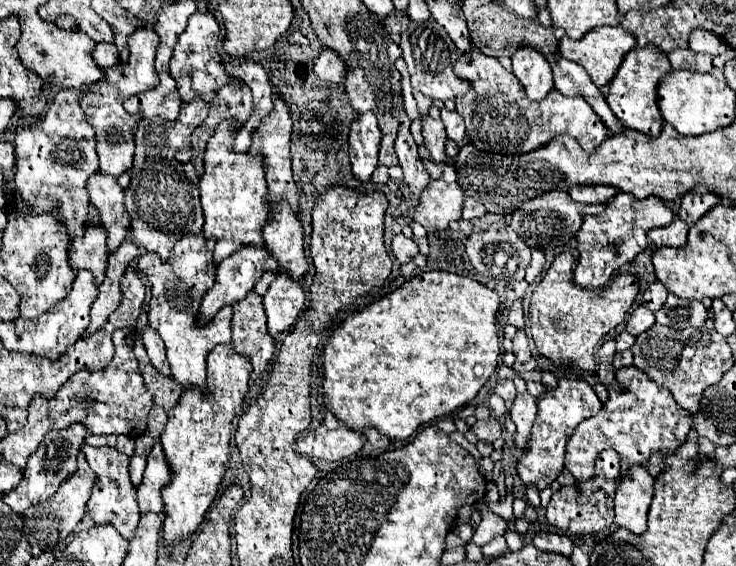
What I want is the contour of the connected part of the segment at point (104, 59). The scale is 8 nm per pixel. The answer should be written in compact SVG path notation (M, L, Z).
M99 43L95 45L93 49L93 59L99 67L111 67L119 61L119 55L117 55L117 47L113 43Z

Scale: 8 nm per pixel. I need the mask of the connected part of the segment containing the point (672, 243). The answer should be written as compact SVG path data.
M661 227L661 229L649 231L651 241L655 241L655 245L659 245L659 247L683 247L687 243L687 231L685 233L679 231L679 235L677 235L677 231L667 233L667 229L669 227Z

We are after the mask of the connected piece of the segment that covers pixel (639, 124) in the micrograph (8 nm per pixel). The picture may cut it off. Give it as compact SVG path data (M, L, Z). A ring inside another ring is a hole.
M653 45L633 47L625 55L619 69L621 71L617 71L617 75L613 77L609 85L609 95L607 95L607 103L611 111L617 115L617 119L624 127L651 135L651 137L658 137L663 127L663 115L657 103L657 87L661 79L671 71L671 63L667 55L659 47L653 47Z

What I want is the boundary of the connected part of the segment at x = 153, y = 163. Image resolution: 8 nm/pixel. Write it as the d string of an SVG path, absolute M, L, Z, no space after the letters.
M197 99L197 101L181 105L181 113L179 113L177 121L167 121L167 119L159 117L159 119L145 119L143 123L137 125L135 161L129 171L131 183L125 191L125 207L131 215L131 235L133 235L135 243L139 247L143 247L145 251L157 253L161 259L169 259L175 243L183 235L201 233L201 227L203 227L203 209L201 209L201 201L199 201L199 187L197 187L197 183L187 179L183 163L175 159L175 153L191 149L191 131L207 119L207 111L209 111L209 103L205 103L203 99Z

